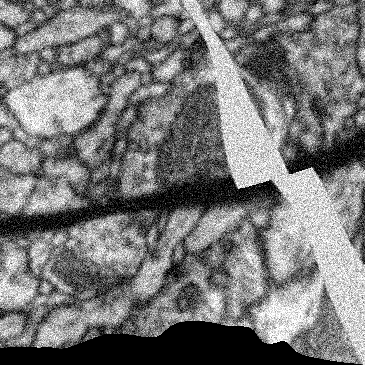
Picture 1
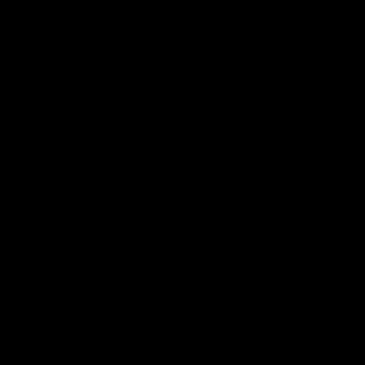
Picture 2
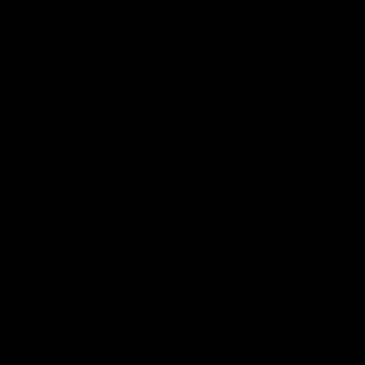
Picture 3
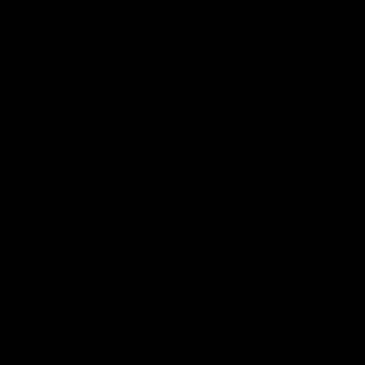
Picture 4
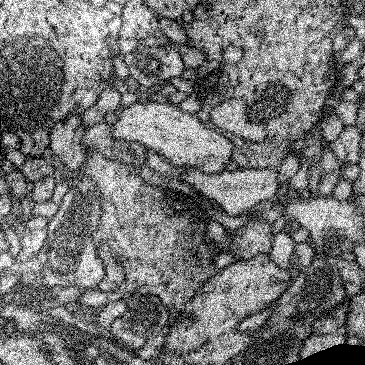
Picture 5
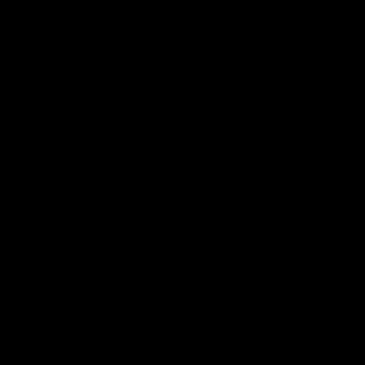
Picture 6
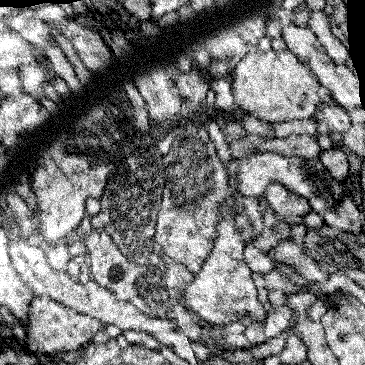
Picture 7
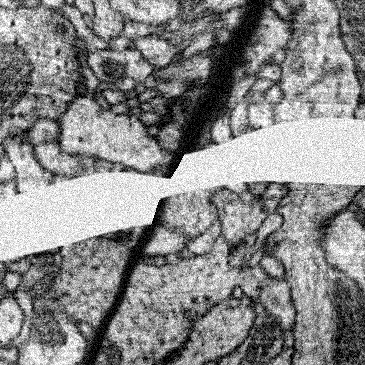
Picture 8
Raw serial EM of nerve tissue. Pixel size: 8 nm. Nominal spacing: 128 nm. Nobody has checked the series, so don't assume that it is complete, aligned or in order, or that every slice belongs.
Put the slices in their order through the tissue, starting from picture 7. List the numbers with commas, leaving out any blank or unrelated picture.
7, 1, 8, 5

